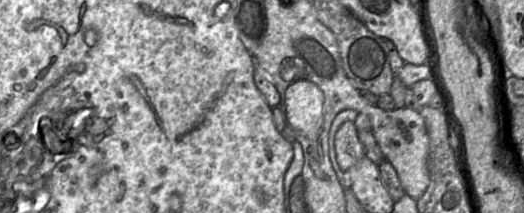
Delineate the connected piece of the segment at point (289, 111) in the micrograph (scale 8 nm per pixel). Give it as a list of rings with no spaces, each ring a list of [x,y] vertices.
[[[299,80],[285,94],[286,118],[294,132],[317,138],[324,118],[324,95],[311,81]]]

